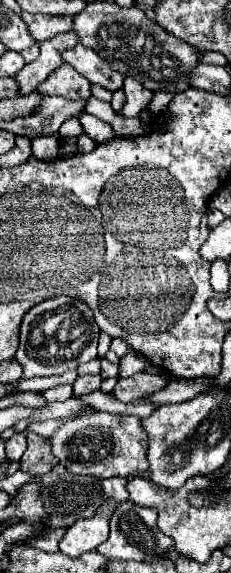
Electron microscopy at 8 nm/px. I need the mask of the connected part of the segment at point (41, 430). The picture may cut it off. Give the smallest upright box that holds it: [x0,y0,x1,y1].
[28,417,70,437]

